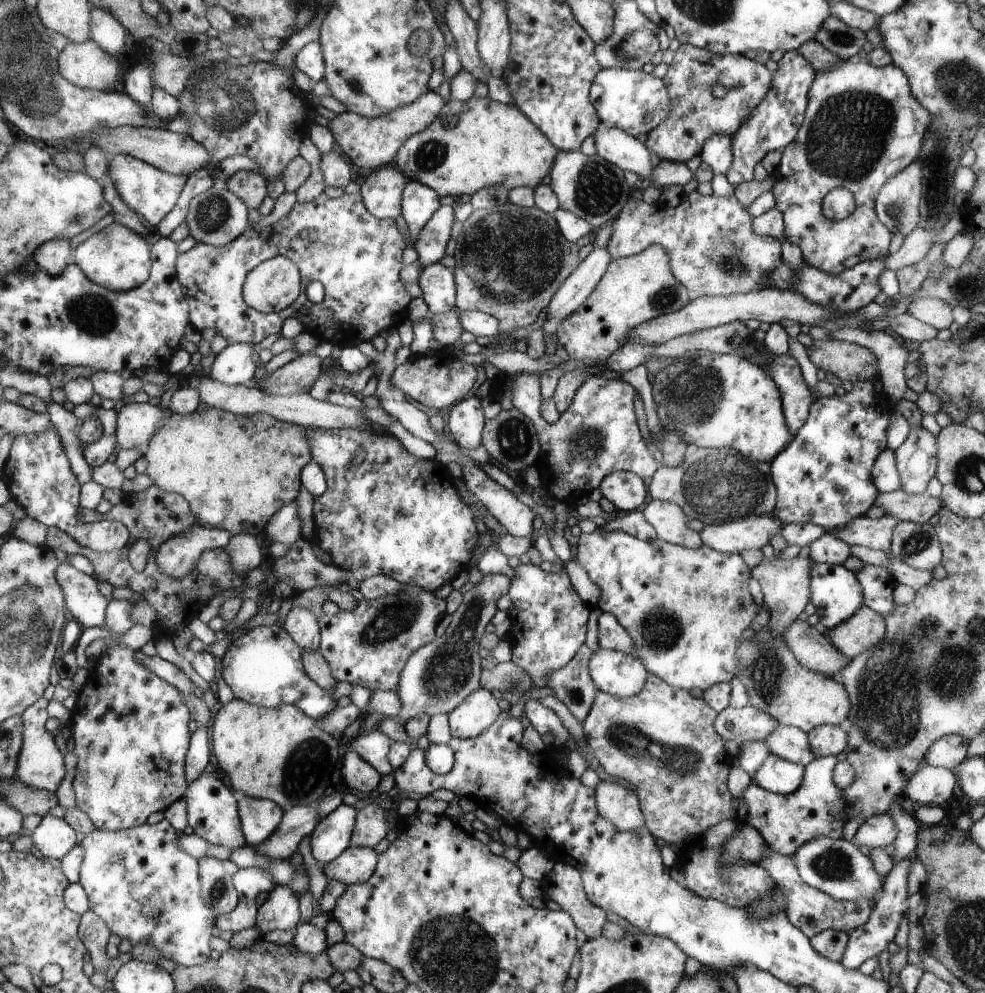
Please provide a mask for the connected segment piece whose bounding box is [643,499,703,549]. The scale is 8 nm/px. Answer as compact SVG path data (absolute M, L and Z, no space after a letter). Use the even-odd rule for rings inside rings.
M656 499L644 508L643 515L656 530L658 539L692 549L703 545L701 534L690 528L691 519L679 504Z

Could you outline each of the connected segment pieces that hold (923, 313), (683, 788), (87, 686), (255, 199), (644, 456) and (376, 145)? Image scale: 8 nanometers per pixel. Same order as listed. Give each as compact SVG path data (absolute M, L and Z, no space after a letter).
M923 298L915 300L907 310L914 318L933 326L936 330L954 329L952 307L942 299Z
M649 674L644 688L633 697L620 698L602 691L596 693L594 702L590 707L590 712L588 712L586 718L583 720L583 729L587 745L598 759L600 765L605 768L605 772L610 774L610 776L616 776L616 778L624 778L624 780L631 782L632 786L636 788L635 793L639 798L639 803L645 816L645 827L653 835L656 835L656 838L663 838L668 842L685 842L688 837L692 835L698 836L714 825L718 825L719 822L725 820L737 821L737 810L733 804L733 796L726 786L728 773L732 767L732 758L727 753L726 742L715 729L715 718L717 716L718 712L704 698L694 698L694 696L690 695L689 691L670 686L659 676L652 674Z
M116 643L97 658L95 671L77 694L70 718L71 737L75 745L77 765L71 782L77 808L85 812L100 830L119 831L140 826L154 812L162 812L185 796L184 756L190 740L190 710L182 693L170 686L146 666L138 664L134 650Z
M246 169L236 171L226 180L229 190L239 196L249 209L258 209L262 204L268 195L267 183L268 180L263 177L262 173Z
M522 371L513 374L509 382L509 395L511 396L512 407L523 412L534 425L540 443L541 453L539 460L546 460L546 479L553 479L556 486L551 486L550 494L556 499L562 498L564 504L573 504L577 499L588 496L592 490L596 490L602 482L612 473L618 471L629 472L642 477L648 485L650 476L654 476L658 470L658 462L652 456L652 450L646 446L640 428L636 424L634 414L634 388L622 380L608 380L599 374L590 375L580 388L575 392L570 406L560 413L558 420L553 423L544 421L539 413L539 375L529 371Z
M428 91L418 100L379 117L368 118L350 111L330 115L327 127L335 138L336 148L346 154L350 163L356 164L364 170L374 170L374 164L376 164L376 168L390 164L392 158L412 136L422 133L436 120L446 104L446 100L440 94Z

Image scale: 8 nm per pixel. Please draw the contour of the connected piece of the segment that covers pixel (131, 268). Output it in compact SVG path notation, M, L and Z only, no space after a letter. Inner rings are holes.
M114 222L80 243L72 252L75 263L81 267L92 282L108 290L126 292L150 278L151 252L148 242L135 231Z

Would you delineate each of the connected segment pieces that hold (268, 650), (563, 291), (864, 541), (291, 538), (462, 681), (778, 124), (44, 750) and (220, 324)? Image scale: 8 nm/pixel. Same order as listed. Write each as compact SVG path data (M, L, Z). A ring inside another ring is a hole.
M276 623L271 626L259 625L251 628L237 640L232 640L225 654L220 658L221 678L230 686L236 699L261 707L294 705L299 707L304 714L312 714L312 718L318 720L337 706L333 700L333 694L328 694L303 672L303 653L286 628L276 626Z
M594 244L594 250L580 262L579 268L559 286L558 292L551 298L546 320L541 327L544 337L557 338L560 323L590 296L611 260L607 248L597 248Z
M885 515L880 518L864 516L854 519L834 534L849 544L850 547L862 545L869 549L889 552L894 529L900 521L892 515Z
M291 502L290 505L283 506L282 510L272 517L271 526L268 524L264 532L272 542L291 545L298 538L302 538L300 526L302 524L298 518L296 503Z
M502 574L484 575L480 582L463 592L460 606L451 614L452 620L444 634L432 642L415 650L402 669L396 694L400 699L401 710L396 718L403 724L419 714L433 717L437 714L450 714L468 696L481 686L480 638L496 611L496 601L510 588L511 580Z
M796 51L784 53L777 62L777 68L773 72L771 89L766 98L760 102L758 109L743 122L739 131L732 136L733 161L726 178L730 184L737 185L753 180L752 170L758 166L758 162L768 154L770 150L786 148L795 140L800 125L806 116L807 104L810 100L810 88L815 80L814 68Z
M44 698L36 701L34 705L29 706L20 716L23 720L22 727L22 746L18 755L15 777L20 779L26 786L35 788L41 791L54 793L58 790L58 786L64 780L64 760L62 754L58 752L54 738L50 736L50 732L46 732L44 724L48 720L46 707L48 701Z
M325 193L319 194L313 201L296 203L287 216L280 218L271 225L273 233L265 240L260 233L248 228L238 238L224 246L214 246L206 243L197 243L190 250L179 254L175 269L179 282L186 290L187 301L191 303L191 321L200 333L204 328L213 328L216 334L224 336L230 343L250 343L264 340L269 334L281 335L282 324L286 318L298 318L307 331L312 332L322 342L335 345L348 346L347 342L372 341L380 330L394 328L400 320L409 318L407 311L410 294L400 280L400 268L405 266L402 262L402 252L406 246L412 246L409 232L402 238L400 230L396 228L395 219L379 219L368 212L364 206L360 193L344 193L337 198L329 198ZM316 232L316 240L308 241L308 233ZM278 256L292 259L299 267L302 275L303 290L309 283L318 280L323 284L325 296L322 302L314 303L308 300L306 293L302 292L287 309L277 313L264 313L257 311L247 304L243 298L243 286L252 270L264 261ZM300 308L306 308L306 314Z

